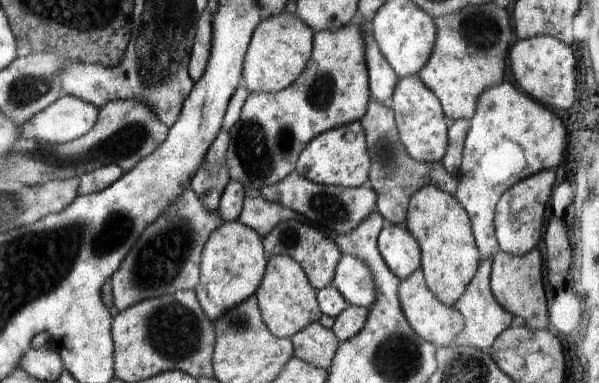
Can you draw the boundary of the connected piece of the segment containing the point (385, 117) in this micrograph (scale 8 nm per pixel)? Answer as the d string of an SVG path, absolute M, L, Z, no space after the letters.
M370 101L366 113L360 120L366 134L366 146L370 156L369 186L375 190L377 195L376 211L391 225L405 226L407 206L411 200L411 194L417 192L422 186L437 186L441 190L455 195L458 177L449 174L442 165L437 162L417 162L413 160L405 146L399 140L397 124L393 109L388 104Z

